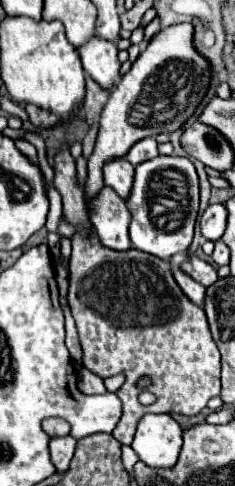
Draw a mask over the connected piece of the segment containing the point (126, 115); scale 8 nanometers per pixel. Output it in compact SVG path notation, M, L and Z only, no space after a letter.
M177 24L161 30L153 36L145 52L139 54L131 70L113 88L101 112L101 130L97 136L95 152L87 160L87 178L83 188L85 204L89 204L103 188L105 162L123 158L135 142L147 136L179 130L203 100L205 90L209 88L209 64L205 58L199 58L191 38L191 24Z

